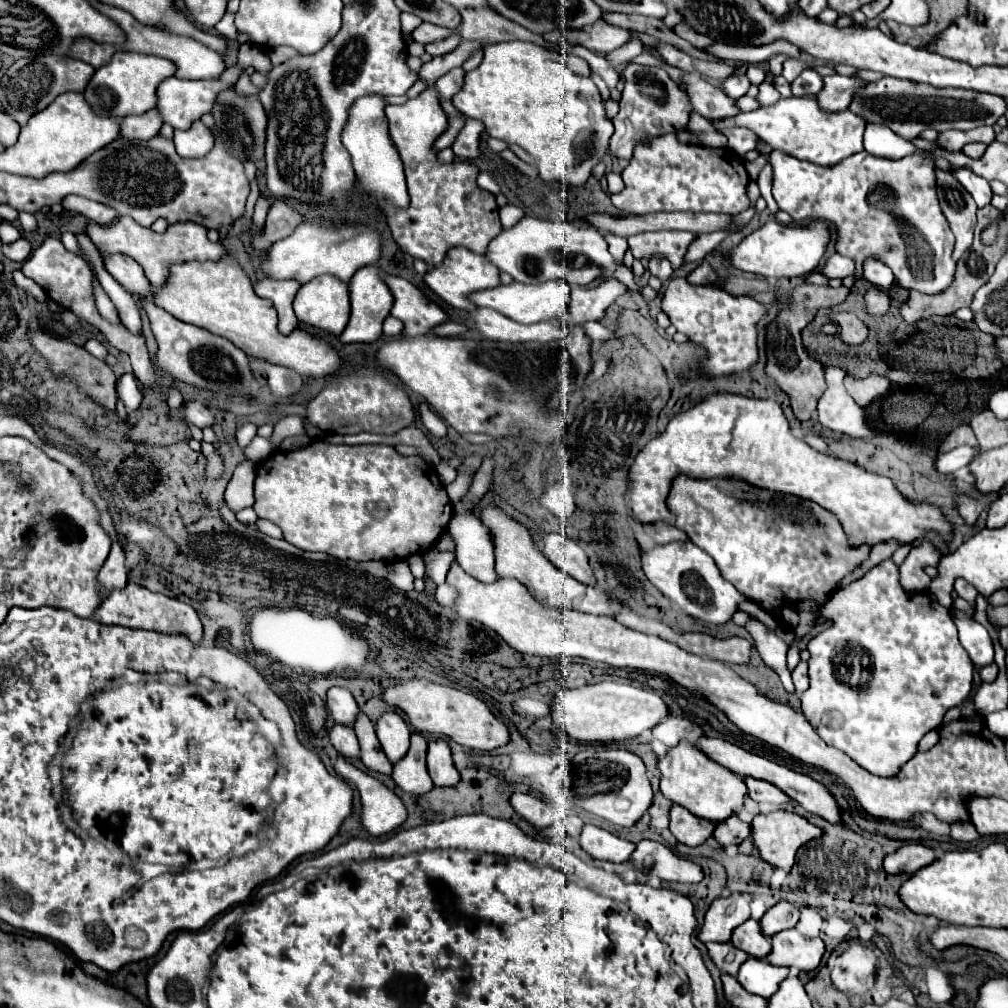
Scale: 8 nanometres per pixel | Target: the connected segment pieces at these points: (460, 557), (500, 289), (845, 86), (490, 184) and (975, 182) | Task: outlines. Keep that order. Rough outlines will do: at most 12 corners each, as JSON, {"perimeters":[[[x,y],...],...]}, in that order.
{"perimeters":[[[454,513],[456,561],[484,583],[494,571],[494,537],[476,515]],[[570,283],[498,285],[470,295],[518,323],[564,317]],[[824,77],[818,93],[824,111],[844,111],[854,91],[866,87],[858,77]],[[490,173],[478,175],[478,185],[490,193],[498,193],[500,187]],[[968,167],[952,175],[974,197],[978,207],[992,201],[990,183]]]}

